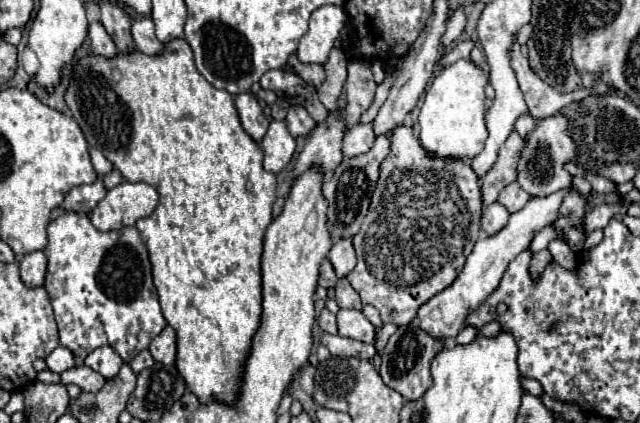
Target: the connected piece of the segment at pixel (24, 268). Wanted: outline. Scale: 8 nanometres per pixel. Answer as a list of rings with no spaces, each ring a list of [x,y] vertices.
[[[33,251],[21,261],[21,281],[27,287],[41,287],[47,273],[47,257],[43,251]]]

